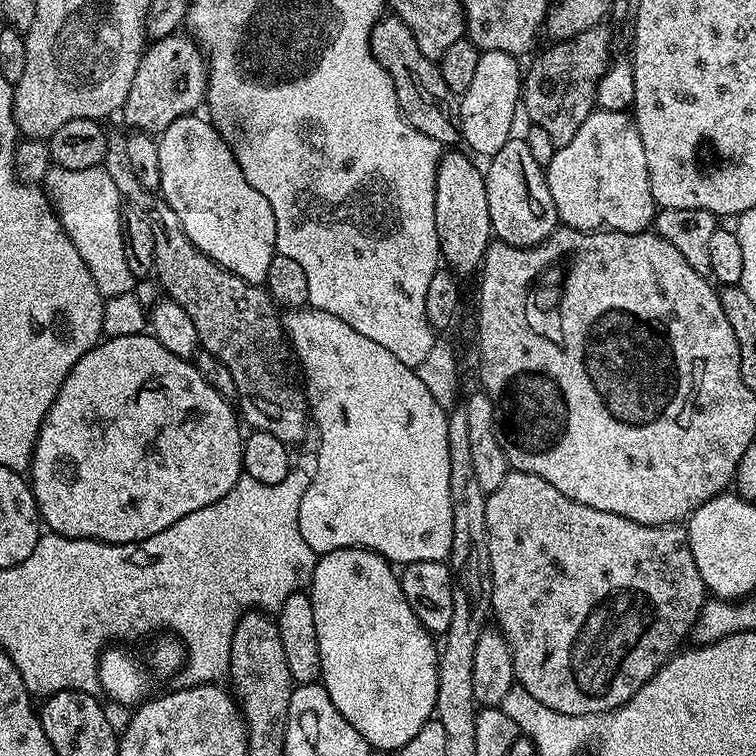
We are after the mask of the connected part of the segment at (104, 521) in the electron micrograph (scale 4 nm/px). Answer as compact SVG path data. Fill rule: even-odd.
M151 334L130 337L109 336L101 339L96 347L82 354L74 370L66 374L66 382L62 382L40 427L32 451L30 469L30 487L36 499L36 509L40 512L40 519L49 533L69 536L72 539L101 540L107 544L133 544L150 538L166 530L166 526L174 526L178 518L194 514L194 510L202 510L202 506L210 506L226 494L230 494L232 487L240 481L244 462L244 436L240 428L242 429L242 424L233 401L227 396L218 394L218 390L214 390L214 386L210 386L210 382L202 378L192 360L183 360L178 358L178 354L170 354L170 350L166 350L166 346L162 346L162 342L158 342Z

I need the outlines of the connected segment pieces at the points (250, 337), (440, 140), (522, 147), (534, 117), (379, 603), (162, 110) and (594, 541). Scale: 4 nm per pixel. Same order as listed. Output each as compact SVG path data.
M109 127L106 131L106 154L102 167L106 174L118 186L118 194L130 203L131 211L138 213L146 222L150 222L150 234L154 234L154 276L167 299L178 302L190 319L194 322L194 330L198 330L198 338L203 351L214 354L230 370L234 377L236 396L238 397L238 412L243 423L249 429L274 434L283 444L295 446L304 436L304 431L310 428L310 413L308 401L304 395L301 377L298 375L298 365L294 359L292 345L288 342L288 334L284 330L281 313L277 305L272 303L272 297L261 285L251 284L238 274L218 266L208 256L201 252L186 238L186 230L182 230L182 222L178 222L178 214L170 210L159 191L151 192L138 182L134 169L130 166L126 150L127 135L116 128Z
M391 14L381 15L370 34L372 56L390 74L394 82L394 94L398 98L400 113L410 126L435 144L452 146L460 140L458 112L454 107L454 95L442 80L440 65L437 61L426 58L422 50L418 50L418 42L414 42L414 34L410 34L410 26Z
M513 138L498 150L487 161L488 168L483 169L484 181L486 182L486 206L490 206L490 222L492 223L492 235L499 243L518 246L519 248L533 248L542 243L551 232L558 227L558 217L554 198L550 198L550 186L546 169L538 166L533 158L530 146L522 138Z
M601 26L582 30L582 34L574 34L574 38L569 40L549 43L549 48L529 68L527 65L523 73L523 111L528 111L532 124L546 130L550 142L554 142L556 148L566 146L570 138L578 134L578 126L582 126L582 122L586 122L586 118L596 108L598 68L592 64L607 65L613 55L612 36L606 29Z
M343 548L323 553L314 566L310 595L314 606L314 630L318 630L319 683L323 684L326 694L330 694L330 702L334 702L338 714L342 714L342 718L346 718L346 722L350 722L350 726L354 726L354 730L358 730L358 734L362 734L369 749L381 748L384 752L395 753L402 746L406 746L406 742L410 742L410 738L414 738L414 734L418 734L418 730L422 730L425 722L433 719L436 710L440 666L438 663L438 644L437 641L436 644L432 641L435 640L433 633L425 630L422 622L418 622L414 610L410 610L410 602L406 602L406 594L400 585L397 569L384 557L368 548Z
M175 32L164 39L152 40L145 47L138 74L134 74L134 83L130 86L130 94L126 94L126 102L122 109L122 117L124 116L125 122L129 124L129 129L159 134L164 132L171 122L195 113L199 109L197 107L203 105L207 97L208 64L205 59L202 60L196 42L191 37L181 34L183 33Z
M509 470L506 478L502 478L498 490L487 493L486 502L486 534L490 550L490 578L492 579L491 615L497 620L498 630L504 635L508 649L512 651L512 675L515 683L525 688L542 706L550 706L550 710L558 710L558 714L574 714L577 718L599 716L614 708L621 708L649 678L671 660L678 646L689 637L693 625L700 613L700 607L706 599L706 589L698 574L698 566L694 566L694 554L690 554L690 542L687 531L680 526L657 526L639 524L630 518L622 518L618 514L610 514L606 510L594 510L594 506L586 506L582 502L574 502L562 494L562 490L554 490L550 482L538 478L534 474L526 474Z

